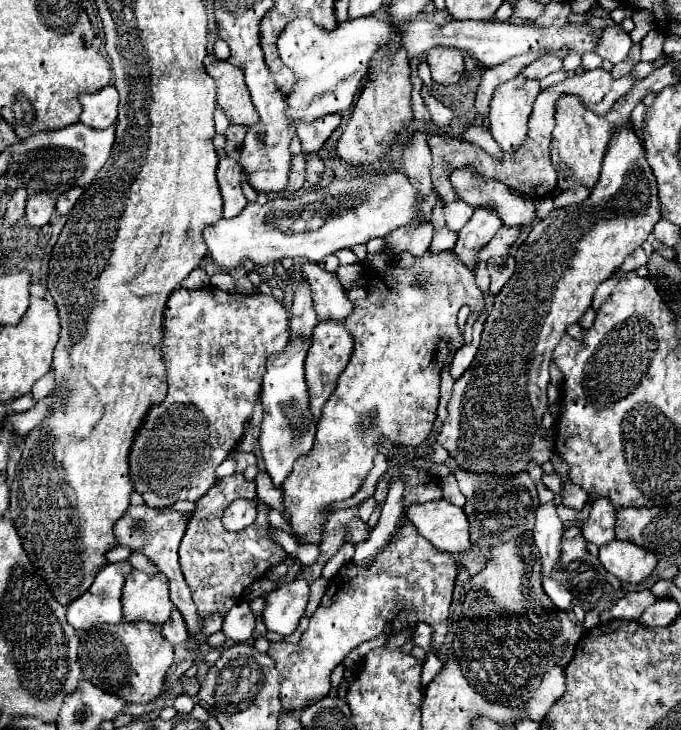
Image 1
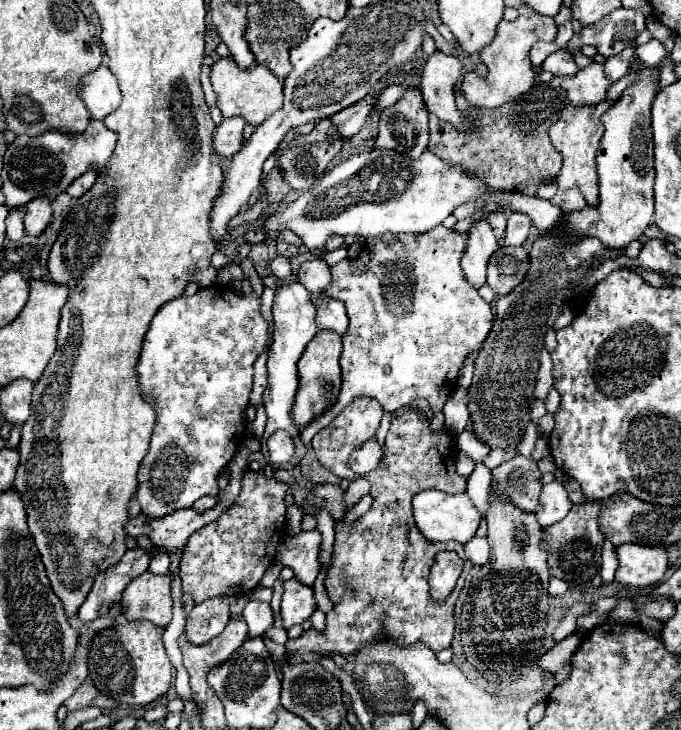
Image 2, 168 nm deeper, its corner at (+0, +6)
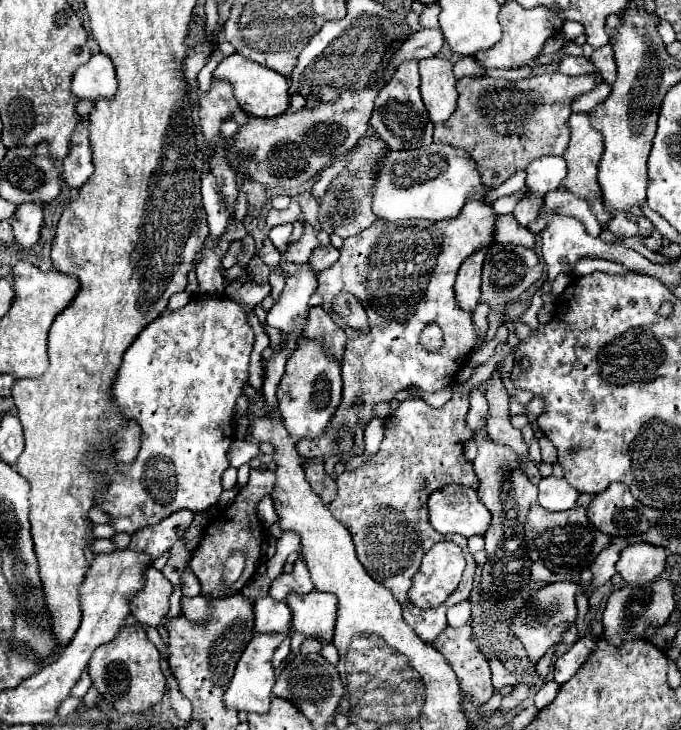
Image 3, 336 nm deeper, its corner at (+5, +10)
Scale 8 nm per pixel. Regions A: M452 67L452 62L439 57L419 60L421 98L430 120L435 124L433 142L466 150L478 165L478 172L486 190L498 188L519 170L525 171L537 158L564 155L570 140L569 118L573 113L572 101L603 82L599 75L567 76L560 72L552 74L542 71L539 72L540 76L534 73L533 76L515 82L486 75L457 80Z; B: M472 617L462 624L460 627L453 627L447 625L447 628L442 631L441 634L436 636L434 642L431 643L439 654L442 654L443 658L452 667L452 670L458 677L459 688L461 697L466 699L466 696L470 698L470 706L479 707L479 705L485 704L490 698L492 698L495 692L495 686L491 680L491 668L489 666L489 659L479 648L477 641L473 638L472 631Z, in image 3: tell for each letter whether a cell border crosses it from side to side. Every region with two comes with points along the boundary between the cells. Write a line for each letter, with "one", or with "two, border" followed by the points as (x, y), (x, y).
A: two, border (457, 80), (456, 90), (458, 97), (455, 109), (444, 121), (435, 124)
B: one

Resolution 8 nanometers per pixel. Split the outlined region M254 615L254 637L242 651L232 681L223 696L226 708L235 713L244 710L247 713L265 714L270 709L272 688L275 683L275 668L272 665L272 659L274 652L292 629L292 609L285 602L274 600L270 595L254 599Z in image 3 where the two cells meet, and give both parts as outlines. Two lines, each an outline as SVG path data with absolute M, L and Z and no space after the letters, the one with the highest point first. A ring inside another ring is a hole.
M270 595L254 599L254 615L255 633L280 633L287 636L292 629L292 609L285 602L274 600Z
M255 633L250 639L245 650L242 651L232 681L223 696L225 706L229 711L238 713L244 710L247 713L265 714L270 709L272 688L275 683L275 668L272 665L272 659L283 640L285 640L285 635L280 633Z

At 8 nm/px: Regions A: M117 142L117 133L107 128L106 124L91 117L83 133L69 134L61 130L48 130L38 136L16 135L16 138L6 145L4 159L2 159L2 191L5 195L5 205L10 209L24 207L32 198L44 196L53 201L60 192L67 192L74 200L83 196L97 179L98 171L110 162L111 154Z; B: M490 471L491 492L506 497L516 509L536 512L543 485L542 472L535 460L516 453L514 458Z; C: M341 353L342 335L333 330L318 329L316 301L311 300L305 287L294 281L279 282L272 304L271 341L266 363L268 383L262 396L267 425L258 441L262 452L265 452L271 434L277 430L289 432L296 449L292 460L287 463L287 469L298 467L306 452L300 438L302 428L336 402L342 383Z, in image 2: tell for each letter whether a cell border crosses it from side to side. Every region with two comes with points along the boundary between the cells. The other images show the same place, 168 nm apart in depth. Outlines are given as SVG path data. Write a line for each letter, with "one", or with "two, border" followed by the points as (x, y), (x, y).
A: two, border (97, 171), (88, 169), (79, 175), (65, 189), (66, 191)
B: one
C: two, border (318, 329), (304, 347), (297, 363), (298, 387), (290, 413), (294, 423), (301, 429)

